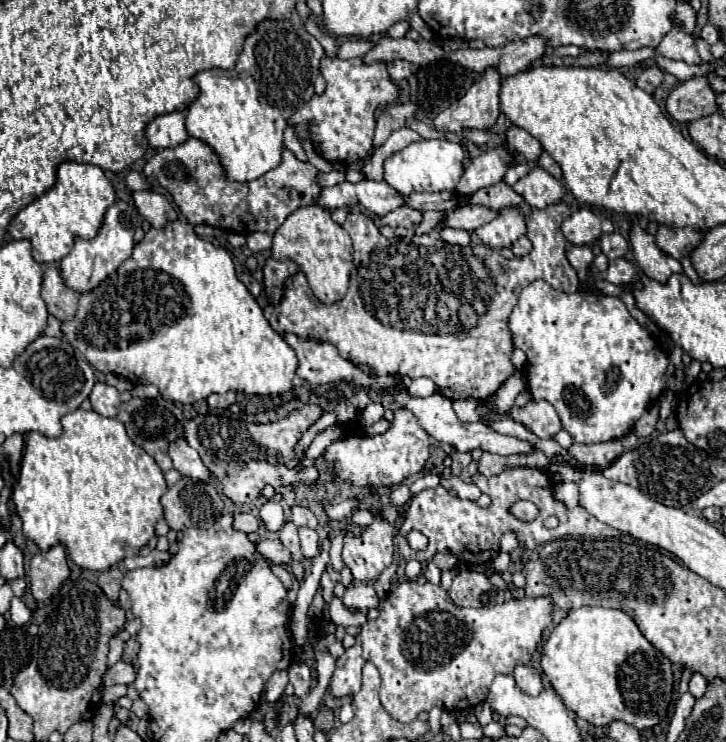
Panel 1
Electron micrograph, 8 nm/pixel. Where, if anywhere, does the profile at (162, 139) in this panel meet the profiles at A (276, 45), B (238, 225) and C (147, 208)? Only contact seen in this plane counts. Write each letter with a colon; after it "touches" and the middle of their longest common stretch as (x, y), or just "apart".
A: touches (185, 124)
B: touches (174, 146)
C: apart

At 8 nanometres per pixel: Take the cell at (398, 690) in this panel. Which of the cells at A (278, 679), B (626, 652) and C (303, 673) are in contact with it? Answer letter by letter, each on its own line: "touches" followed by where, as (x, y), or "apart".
A: apart
B: touches (542, 641)
C: apart

